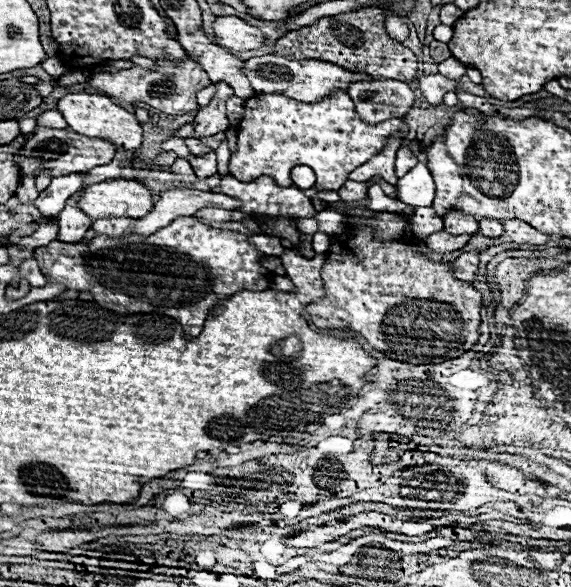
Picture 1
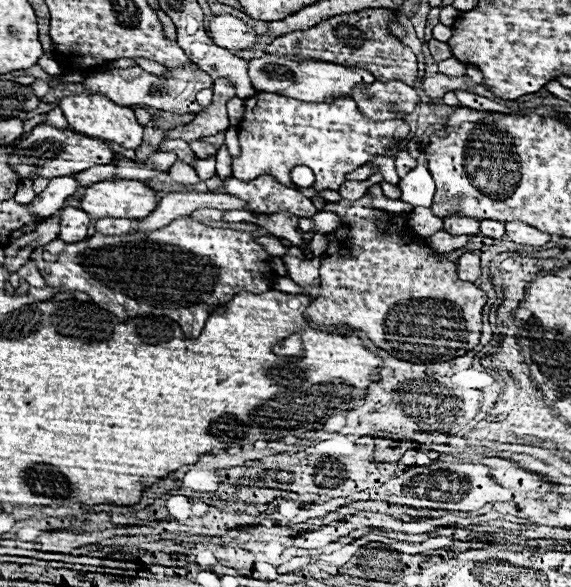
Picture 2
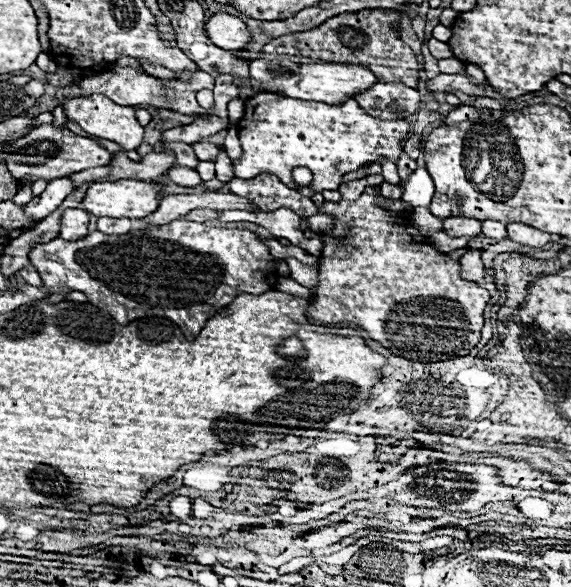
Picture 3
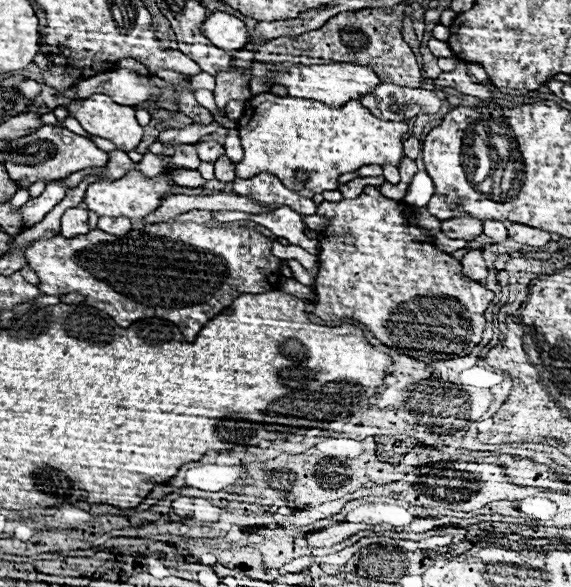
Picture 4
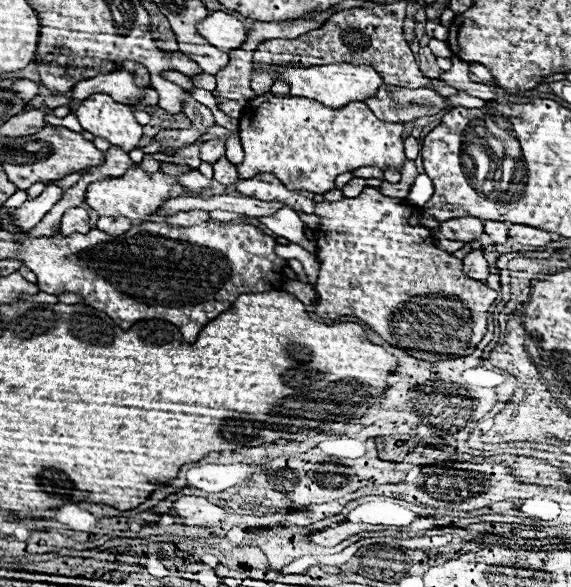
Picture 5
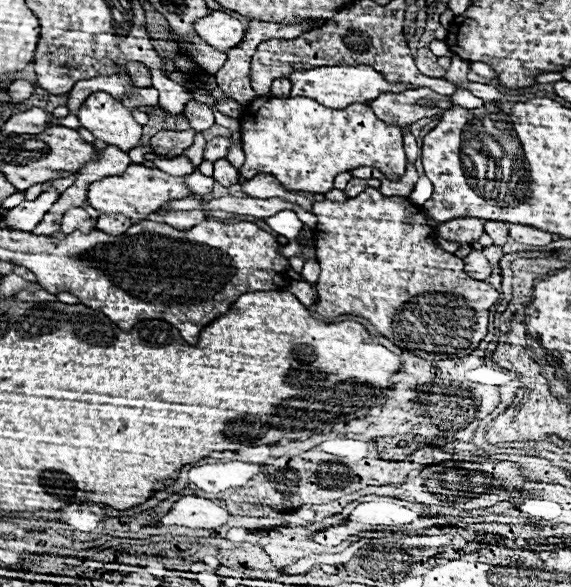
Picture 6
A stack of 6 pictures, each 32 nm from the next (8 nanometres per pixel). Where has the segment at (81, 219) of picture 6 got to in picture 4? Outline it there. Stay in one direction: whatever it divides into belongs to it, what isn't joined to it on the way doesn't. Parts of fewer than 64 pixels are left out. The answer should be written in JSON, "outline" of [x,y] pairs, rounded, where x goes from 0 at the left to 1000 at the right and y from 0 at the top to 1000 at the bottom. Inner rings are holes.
{"outline":[[[119,354],[109,368],[109,392],[105,399],[112,405],[130,405],[137,399],[154,399],[154,358],[147,354]]]}

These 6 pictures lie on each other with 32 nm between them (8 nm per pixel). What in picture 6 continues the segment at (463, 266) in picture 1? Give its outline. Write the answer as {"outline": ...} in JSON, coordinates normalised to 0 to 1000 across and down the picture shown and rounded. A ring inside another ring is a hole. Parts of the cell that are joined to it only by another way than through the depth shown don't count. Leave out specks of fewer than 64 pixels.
{"outline":[[[827,426],[816,440],[813,440],[816,453],[813,453],[813,463],[830,474],[830,477],[855,477],[862,470],[862,453],[858,446],[848,440],[844,429],[837,426]]]}

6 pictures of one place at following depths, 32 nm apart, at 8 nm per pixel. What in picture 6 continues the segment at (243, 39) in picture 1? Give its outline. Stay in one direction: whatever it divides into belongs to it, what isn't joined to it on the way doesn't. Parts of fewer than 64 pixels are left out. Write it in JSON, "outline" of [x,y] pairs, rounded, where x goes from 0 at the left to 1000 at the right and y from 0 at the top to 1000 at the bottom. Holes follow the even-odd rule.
{"outline":[[[368,20],[364,27],[340,37],[343,58],[385,89],[417,78],[427,65],[427,44],[396,20]]]}

